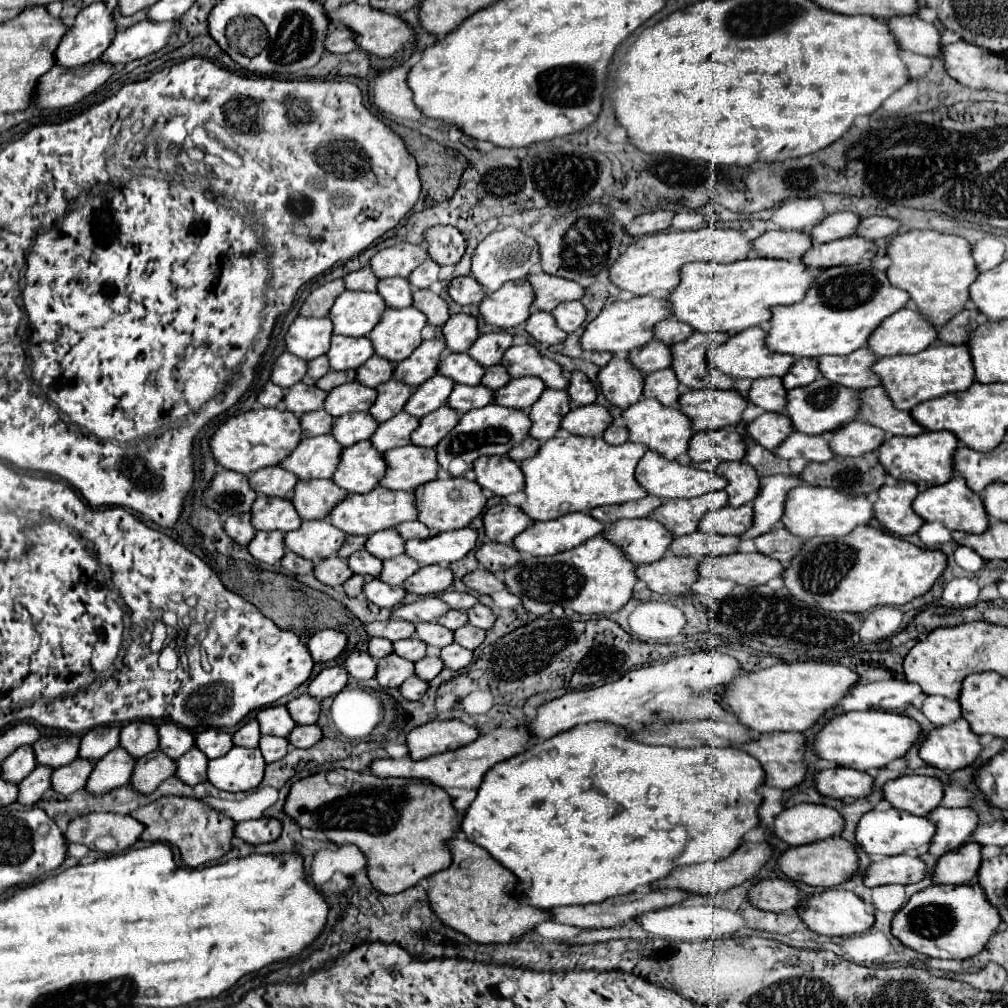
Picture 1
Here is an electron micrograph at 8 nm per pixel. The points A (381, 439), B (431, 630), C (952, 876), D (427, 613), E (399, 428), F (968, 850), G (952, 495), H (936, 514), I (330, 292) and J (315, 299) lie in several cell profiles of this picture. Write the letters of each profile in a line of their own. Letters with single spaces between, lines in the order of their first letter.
A E
B
C F
D
G H
I J

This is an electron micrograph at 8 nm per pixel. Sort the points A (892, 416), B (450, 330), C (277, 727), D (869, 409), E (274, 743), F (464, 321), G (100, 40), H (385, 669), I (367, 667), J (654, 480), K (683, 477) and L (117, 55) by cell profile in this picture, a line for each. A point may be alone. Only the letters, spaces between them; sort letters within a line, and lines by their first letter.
A D
B F
C
E
G
H
I
J K
L

